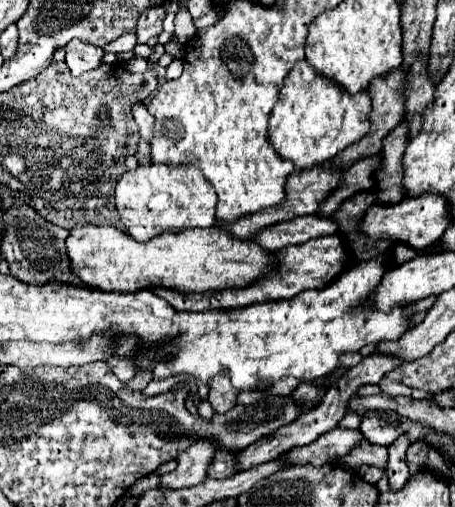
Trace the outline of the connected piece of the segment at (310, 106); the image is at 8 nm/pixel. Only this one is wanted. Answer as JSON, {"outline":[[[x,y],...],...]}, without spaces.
{"outline":[[[298,61],[294,69],[286,75],[280,99],[270,115],[270,143],[282,159],[290,159],[294,167],[308,169],[336,157],[342,149],[360,141],[370,129],[368,113],[372,101],[368,91],[354,97],[346,93],[340,85],[332,85],[328,77],[318,77],[318,71],[308,65],[308,61]]]}

